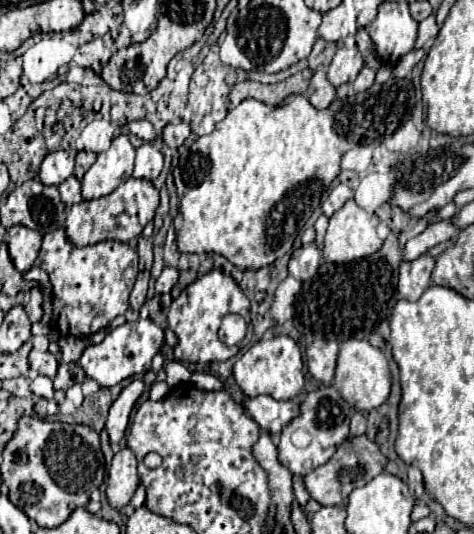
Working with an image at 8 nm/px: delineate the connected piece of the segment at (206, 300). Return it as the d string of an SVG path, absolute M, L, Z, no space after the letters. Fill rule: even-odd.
M211 271L209 275L199 277L181 295L171 303L169 311L169 327L175 331L179 343L175 347L175 359L181 363L211 363L211 361L227 361L239 353L239 345L227 347L219 341L217 331L221 319L229 313L239 313L249 323L249 301L237 283L225 275L223 271Z

